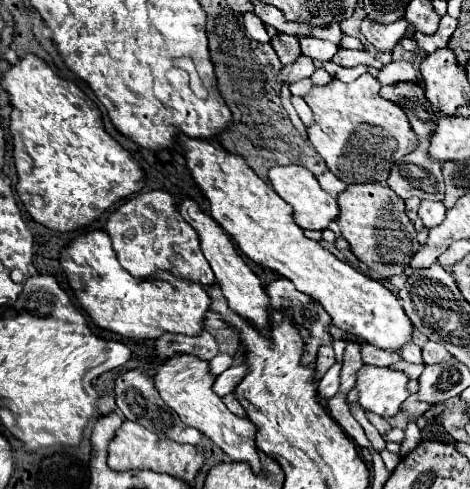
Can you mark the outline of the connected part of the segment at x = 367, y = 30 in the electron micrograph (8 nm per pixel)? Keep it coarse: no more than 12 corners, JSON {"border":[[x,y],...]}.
{"border":[[364,18],[360,32],[378,50],[392,50],[406,34],[404,18],[388,26]]}

